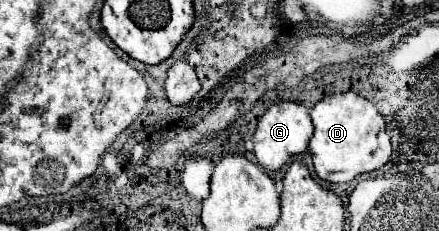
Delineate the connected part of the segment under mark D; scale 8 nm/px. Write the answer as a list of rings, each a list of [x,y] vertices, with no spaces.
[[[355,92],[331,94],[311,110],[315,132],[309,140],[315,174],[327,182],[351,182],[361,174],[383,168],[391,158],[391,140],[377,108]]]

